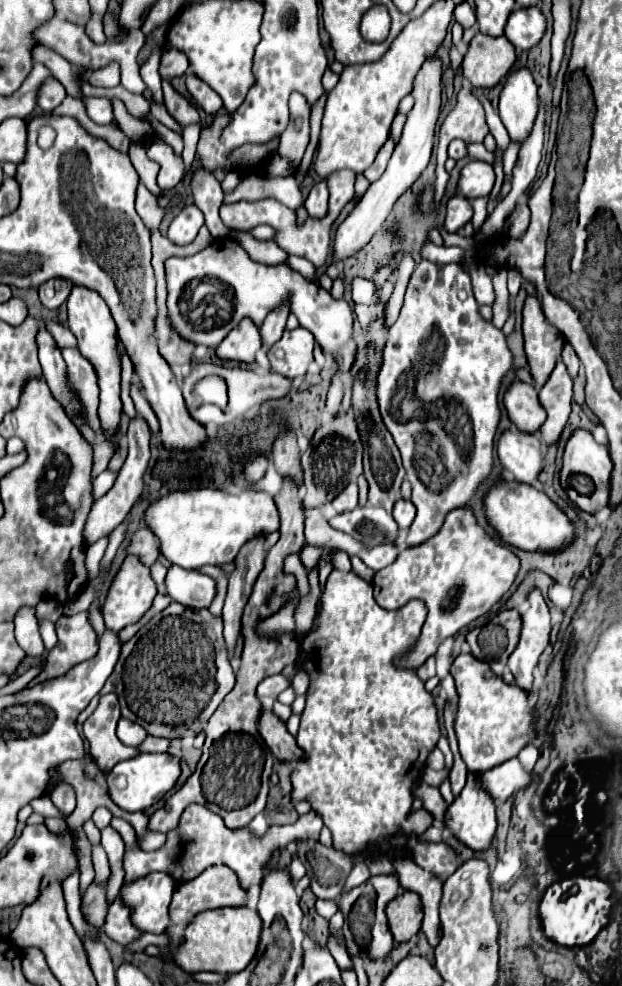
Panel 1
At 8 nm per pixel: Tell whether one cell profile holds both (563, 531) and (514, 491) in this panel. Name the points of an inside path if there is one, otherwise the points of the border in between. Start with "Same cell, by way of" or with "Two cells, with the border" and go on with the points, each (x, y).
Same cell, by way of (533, 520)

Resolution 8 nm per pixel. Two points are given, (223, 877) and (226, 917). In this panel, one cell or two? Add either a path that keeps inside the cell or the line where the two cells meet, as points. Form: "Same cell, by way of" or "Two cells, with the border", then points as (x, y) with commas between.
Two cells, with the border (172, 946), (177, 947), (177, 945), (180, 945), (180, 942), (184, 939), (185, 931), (193, 922), (196, 914), (226, 906), (238, 907), (246, 905)

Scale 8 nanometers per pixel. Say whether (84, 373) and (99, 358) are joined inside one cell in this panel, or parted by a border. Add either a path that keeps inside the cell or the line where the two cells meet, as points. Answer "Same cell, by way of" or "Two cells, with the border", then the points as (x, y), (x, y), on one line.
Two cells, with the border (77, 347), (80, 354), (90, 361), (90, 364), (92, 364), (96, 371), (99, 388), (97, 413), (104, 438)

